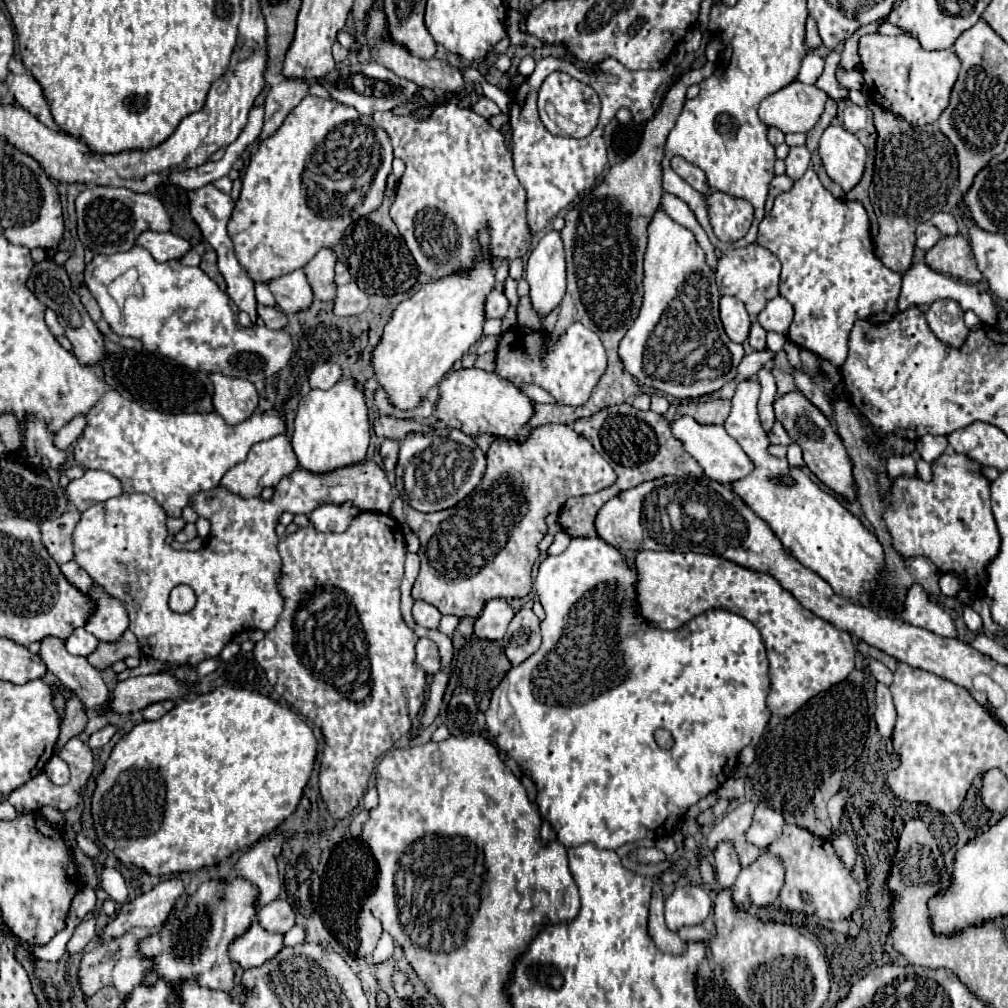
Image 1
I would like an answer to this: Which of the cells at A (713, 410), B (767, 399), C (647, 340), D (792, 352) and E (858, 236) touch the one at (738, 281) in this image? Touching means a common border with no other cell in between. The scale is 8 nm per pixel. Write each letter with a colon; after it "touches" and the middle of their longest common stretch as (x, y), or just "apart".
A: apart
B: apart
C: touches (716, 284)
D: apart
E: touches (777, 259)

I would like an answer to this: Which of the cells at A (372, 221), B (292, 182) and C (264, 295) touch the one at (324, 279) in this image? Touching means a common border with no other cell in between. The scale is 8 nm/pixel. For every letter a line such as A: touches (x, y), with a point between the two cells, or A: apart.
A: touches (334, 254)
B: touches (315, 255)
C: apart

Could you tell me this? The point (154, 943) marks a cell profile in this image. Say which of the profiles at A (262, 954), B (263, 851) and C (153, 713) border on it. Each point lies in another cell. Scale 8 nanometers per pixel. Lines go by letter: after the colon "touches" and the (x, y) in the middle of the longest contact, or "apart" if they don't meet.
A: touches (236, 939)
B: touches (255, 885)
C: apart

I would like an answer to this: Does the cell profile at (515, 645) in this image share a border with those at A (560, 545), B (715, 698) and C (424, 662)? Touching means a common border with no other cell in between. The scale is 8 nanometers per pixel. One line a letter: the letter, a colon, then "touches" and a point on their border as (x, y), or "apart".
A: apart
B: touches (534, 651)
C: apart

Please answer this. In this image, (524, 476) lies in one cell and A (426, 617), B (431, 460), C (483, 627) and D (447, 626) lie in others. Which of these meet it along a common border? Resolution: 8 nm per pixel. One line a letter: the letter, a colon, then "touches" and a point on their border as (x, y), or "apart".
A: touches (431, 605)
B: touches (456, 503)
C: touches (488, 601)
D: touches (452, 613)

